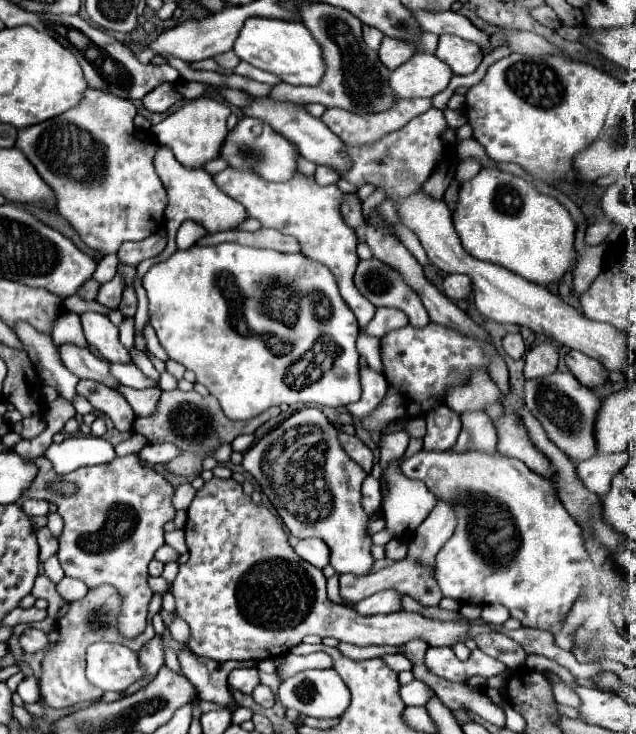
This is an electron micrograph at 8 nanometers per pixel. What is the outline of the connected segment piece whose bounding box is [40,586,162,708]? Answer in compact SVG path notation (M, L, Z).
M100 586L90 590L82 600L76 600L70 604L70 610L64 618L58 620L58 632L60 632L60 640L48 648L48 654L42 662L42 676L40 676L40 690L42 696L46 698L48 706L52 708L66 708L66 706L74 706L80 702L96 702L100 700L102 692L92 686L86 676L84 676L84 668L86 668L86 648L94 642L118 642L128 646L134 652L140 652L140 648L156 636L154 628L152 628L152 616L160 610L162 606L162 594L154 594L148 606L148 626L144 630L144 634L128 640L124 636L120 636L116 632L116 616L120 614L120 598L118 592L112 590L112 586Z

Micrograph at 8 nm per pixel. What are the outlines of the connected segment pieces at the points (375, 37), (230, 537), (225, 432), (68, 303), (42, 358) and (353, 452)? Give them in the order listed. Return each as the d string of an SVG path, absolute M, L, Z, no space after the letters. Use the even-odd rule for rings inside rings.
M364 26L364 42L372 48L372 50L378 50L380 48L380 42L382 42L384 34L378 30L378 28L372 28L372 26Z
M212 478L206 482L188 508L186 522L186 544L190 558L186 564L180 564L180 572L172 584L172 594L176 598L176 614L188 622L190 640L188 648L202 658L216 662L226 660L264 660L284 656L302 642L304 636L316 634L320 638L332 636L340 642L350 642L356 646L382 646L392 644L400 646L414 638L422 638L430 646L452 646L458 642L458 636L470 630L470 624L464 622L438 622L424 618L416 612L392 612L376 616L360 616L352 606L334 604L326 596L326 578L320 568L300 560L300 556L288 544L288 534L278 516L274 516L266 506L256 506L250 496L242 492L242 486L236 480Z
M178 388L170 392L162 392L156 410L150 416L134 420L134 432L142 434L148 440L148 444L170 442L180 448L182 454L164 464L164 468L176 476L202 474L204 458L212 454L220 444L224 442L230 444L236 436L232 428L232 420L226 418L226 414L220 410L220 404L216 402L214 396L200 396L196 390L182 392Z
M77 294L66 298L64 301L64 307L66 308L67 311L69 312L74 312L77 314L82 314L84 312L88 311L96 311L102 314L108 315L110 312L110 309L102 306L101 304L97 302L86 302L79 298Z
M22 320L12 326L12 332L18 336L30 360L36 364L42 382L56 388L58 394L72 404L72 398L76 398L76 384L80 378L76 378L62 364L58 356L58 346L52 342L52 334L38 332L34 326Z
M340 432L340 444L342 444L344 450L348 452L348 456L350 456L354 462L358 462L366 474L370 474L372 464L374 464L374 462L372 462L372 450L370 450L360 438L350 436L350 434L344 434L344 432Z

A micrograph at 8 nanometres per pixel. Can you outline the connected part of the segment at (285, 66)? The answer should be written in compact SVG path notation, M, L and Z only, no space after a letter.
M252 16L244 22L236 38L234 52L240 60L276 74L282 82L292 86L316 86L324 74L322 48L316 44L310 30L302 22Z

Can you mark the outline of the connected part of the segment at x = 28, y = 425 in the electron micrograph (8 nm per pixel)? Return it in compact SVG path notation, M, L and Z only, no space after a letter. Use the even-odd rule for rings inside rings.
M42 416L24 418L24 420L22 420L22 424L24 424L24 430L22 430L22 438L24 438L24 440L30 440L30 438L38 436L38 434L46 428L46 422L42 420Z

